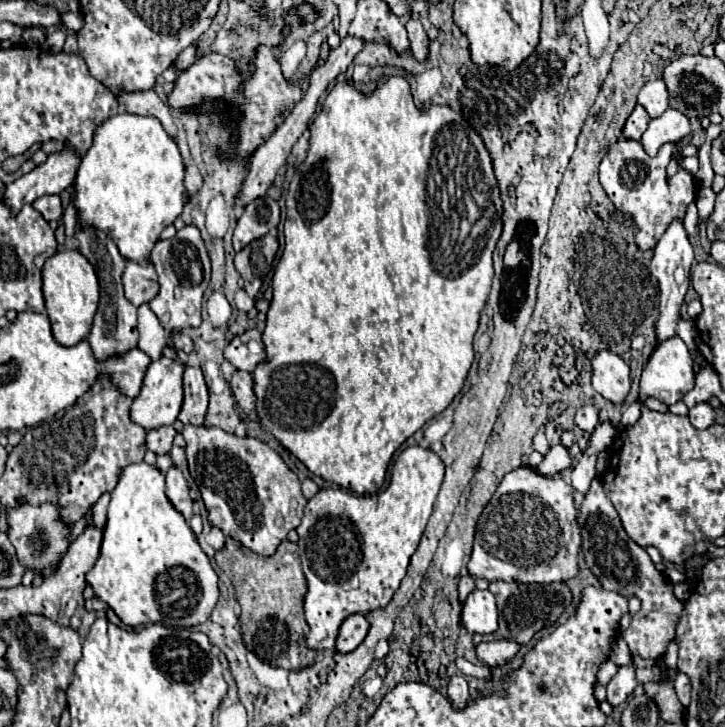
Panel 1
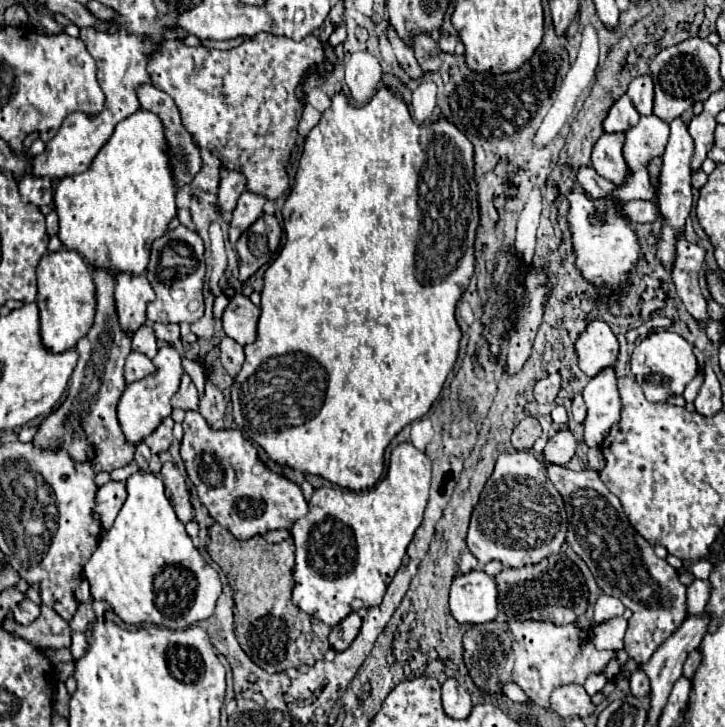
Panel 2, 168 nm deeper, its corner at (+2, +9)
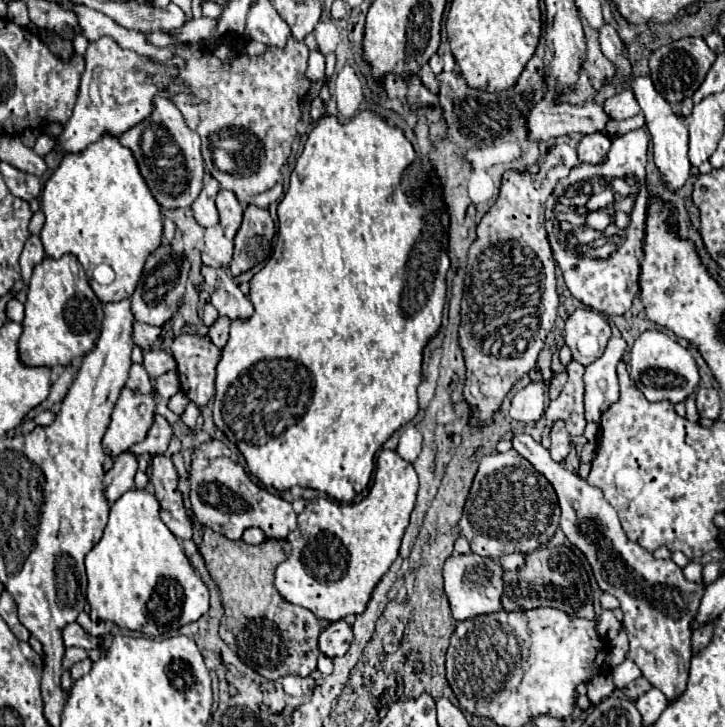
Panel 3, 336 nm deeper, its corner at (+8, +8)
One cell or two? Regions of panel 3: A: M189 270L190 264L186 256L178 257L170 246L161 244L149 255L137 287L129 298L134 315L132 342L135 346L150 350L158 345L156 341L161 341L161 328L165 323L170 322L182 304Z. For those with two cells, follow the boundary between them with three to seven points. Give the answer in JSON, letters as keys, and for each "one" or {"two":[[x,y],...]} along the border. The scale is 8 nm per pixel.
{"A":{"two":[[134,321],[137,320],[161,327]]}}

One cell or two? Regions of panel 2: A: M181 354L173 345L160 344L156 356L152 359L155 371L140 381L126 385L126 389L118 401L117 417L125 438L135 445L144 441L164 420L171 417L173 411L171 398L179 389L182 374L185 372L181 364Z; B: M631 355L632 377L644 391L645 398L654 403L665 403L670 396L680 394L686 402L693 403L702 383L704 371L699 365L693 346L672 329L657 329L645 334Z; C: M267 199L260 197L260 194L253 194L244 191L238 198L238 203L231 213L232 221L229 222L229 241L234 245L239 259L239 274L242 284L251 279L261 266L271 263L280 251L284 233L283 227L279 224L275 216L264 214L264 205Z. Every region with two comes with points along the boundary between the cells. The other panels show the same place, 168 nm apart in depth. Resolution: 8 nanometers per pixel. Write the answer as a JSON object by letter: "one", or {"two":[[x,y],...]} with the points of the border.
{"A":"one","B":{"two":[[701,367],[685,386],[681,394]]},"C":{"two":[[263,213],[239,236],[234,245]]}}

